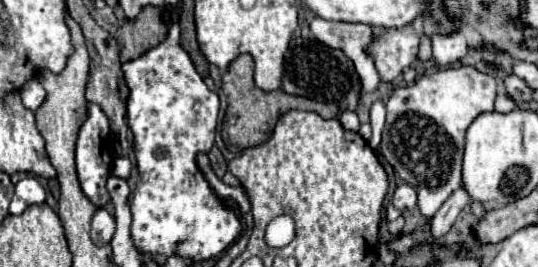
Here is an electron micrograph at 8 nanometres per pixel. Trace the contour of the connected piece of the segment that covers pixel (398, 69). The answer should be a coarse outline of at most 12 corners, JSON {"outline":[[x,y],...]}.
{"outline":[[413,26],[379,32],[371,46],[381,80],[417,60]]}

